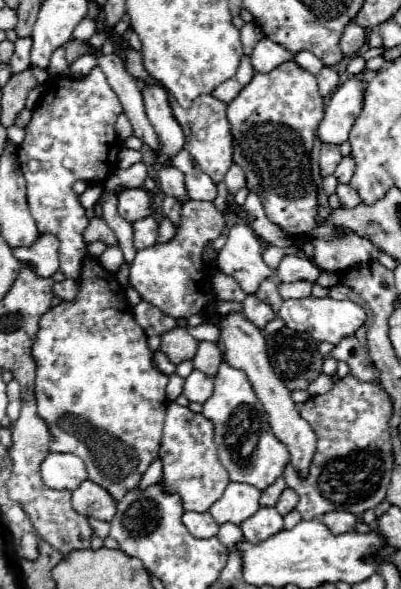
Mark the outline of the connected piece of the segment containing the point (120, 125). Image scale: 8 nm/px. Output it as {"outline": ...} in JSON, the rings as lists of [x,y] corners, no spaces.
{"outline":[[[121,113],[121,115],[117,117],[117,121],[115,121],[115,131],[117,131],[117,135],[119,135],[119,139],[121,139],[121,141],[125,141],[127,137],[131,137],[131,135],[133,135],[133,129],[131,129],[129,119],[125,117],[125,113]]]}

